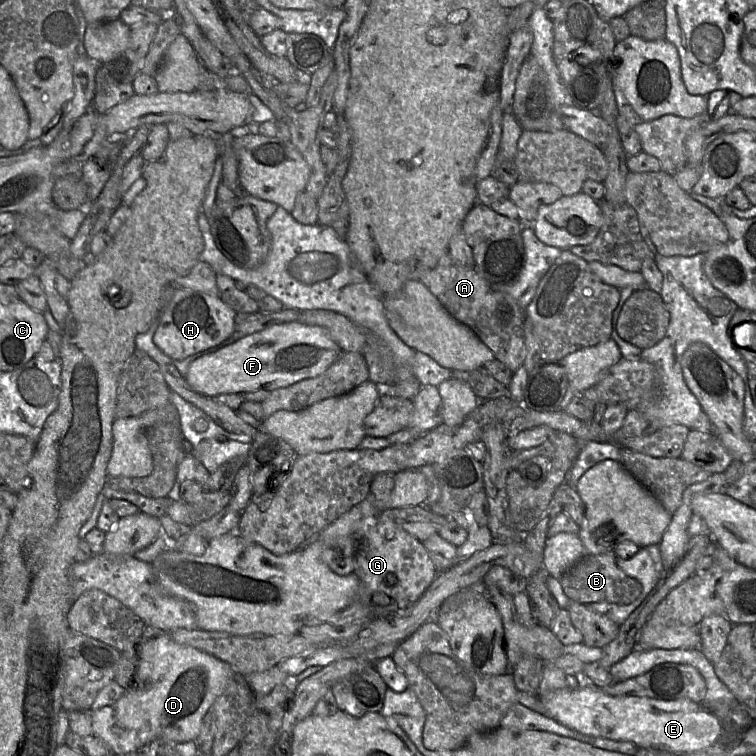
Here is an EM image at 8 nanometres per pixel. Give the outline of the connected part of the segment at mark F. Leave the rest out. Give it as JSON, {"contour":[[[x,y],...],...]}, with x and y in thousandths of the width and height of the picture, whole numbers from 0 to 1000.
{"contour":[[[386,425],[323,444],[287,464],[262,472],[250,481],[243,500],[255,516],[280,526],[344,515],[360,517],[423,496],[450,467],[451,462],[430,434]]]}

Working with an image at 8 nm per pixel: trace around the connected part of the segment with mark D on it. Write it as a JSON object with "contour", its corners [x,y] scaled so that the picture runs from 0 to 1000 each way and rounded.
{"contour":[[[194,828],[180,852],[183,881],[179,901],[149,933],[157,959],[177,966],[193,988],[204,981],[235,984],[259,979],[266,967],[267,952],[300,903],[313,892],[302,877],[250,853],[228,847],[224,835]]]}

